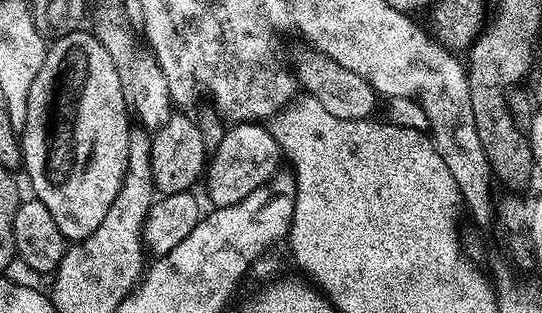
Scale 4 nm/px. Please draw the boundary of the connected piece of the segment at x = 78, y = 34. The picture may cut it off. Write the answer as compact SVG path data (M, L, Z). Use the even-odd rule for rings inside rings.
M79 29L77 31L70 31L67 35L59 35L53 40L46 48L46 56L44 57L44 65L40 65L40 73L36 73L36 81L32 81L32 90L28 93L28 117L24 129L20 132L20 146L22 148L22 163L26 167L26 175L30 178L30 187L32 190L33 198L39 199L43 205L48 209L48 213L52 213L52 221L56 221L56 225L60 229L60 233L67 241L77 241L79 239L86 239L94 232L96 225L100 225L100 221L104 221L104 217L108 217L108 209L112 209L112 201L116 201L116 195L122 189L122 182L126 176L126 166L128 165L128 137L130 136L130 129L132 126L132 115L128 110L128 99L122 92L120 77L117 76L116 66L112 63L112 57L108 55L108 50L101 44L97 36L89 30Z

